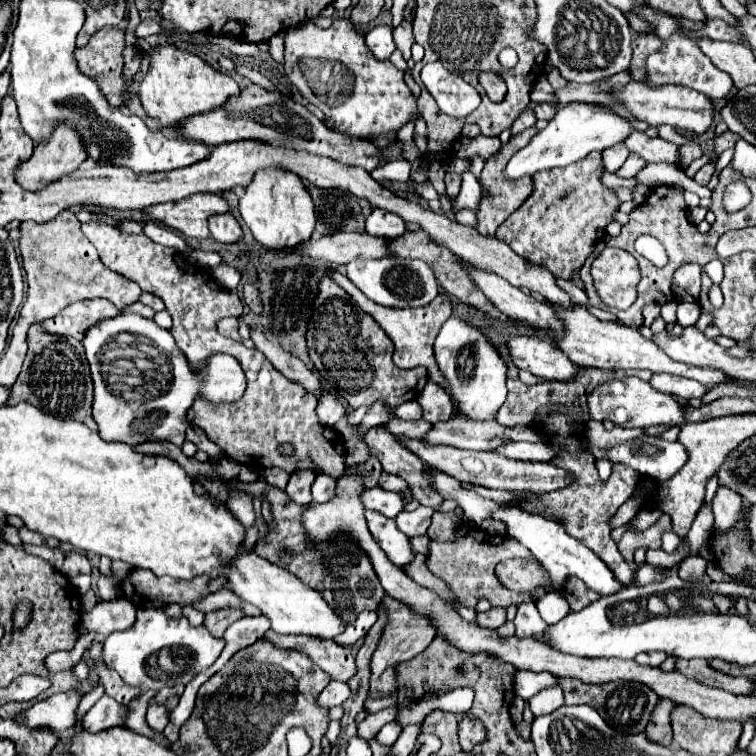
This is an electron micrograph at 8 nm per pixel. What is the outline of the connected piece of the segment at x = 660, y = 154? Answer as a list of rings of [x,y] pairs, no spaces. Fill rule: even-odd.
[[[634,131],[624,143],[626,143],[626,147],[630,151],[638,153],[648,163],[670,163],[670,165],[678,165],[680,163],[678,145],[676,143],[668,143],[668,141],[660,139],[660,137],[652,139],[642,131]]]

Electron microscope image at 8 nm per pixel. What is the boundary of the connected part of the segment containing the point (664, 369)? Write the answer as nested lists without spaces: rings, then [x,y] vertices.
[[[576,307],[576,311],[560,311],[564,319],[568,319],[568,339],[564,343],[556,343],[574,363],[582,367],[598,367],[598,369],[608,369],[608,371],[618,371],[618,369],[648,369],[652,373],[670,373],[678,377],[688,377],[694,381],[700,381],[702,385],[714,387],[722,383],[736,383],[744,385],[742,381],[730,379],[724,375],[720,369],[714,367],[696,367],[696,365],[686,365],[672,361],[656,343],[650,339],[644,339],[640,331],[632,327],[624,327],[622,323],[612,323],[612,321],[600,321],[594,315],[588,313],[586,307]]]

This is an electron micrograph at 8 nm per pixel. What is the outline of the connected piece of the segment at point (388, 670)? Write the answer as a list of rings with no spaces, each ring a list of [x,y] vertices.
[[[386,595],[380,605],[388,609],[388,625],[382,633],[378,649],[372,655],[372,665],[370,665],[370,671],[372,671],[370,697],[372,699],[380,699],[380,697],[388,697],[388,695],[396,693],[398,691],[396,667],[400,663],[416,657],[420,651],[424,651],[432,643],[432,637],[434,637],[434,627],[428,623],[428,619],[424,619],[420,615],[412,615],[412,611],[408,607],[404,607],[402,603],[396,603]]]

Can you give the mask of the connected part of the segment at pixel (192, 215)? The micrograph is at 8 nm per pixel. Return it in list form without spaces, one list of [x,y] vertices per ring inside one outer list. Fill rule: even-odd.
[[[196,193],[176,203],[162,203],[156,207],[148,207],[148,213],[158,223],[166,223],[166,227],[172,227],[188,237],[208,239],[210,237],[208,219],[214,215],[230,213],[230,205],[220,193],[212,195]]]

